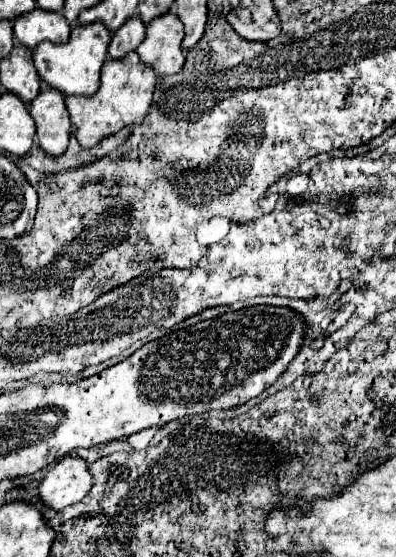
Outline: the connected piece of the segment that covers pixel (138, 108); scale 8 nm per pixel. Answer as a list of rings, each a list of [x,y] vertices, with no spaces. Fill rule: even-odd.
[[[135,51],[125,55],[123,59],[107,59],[101,67],[101,87],[91,97],[67,97],[65,105],[75,125],[77,141],[89,149],[95,147],[101,139],[117,133],[119,129],[143,119],[151,107],[153,87],[157,83],[155,71],[147,67]]]

